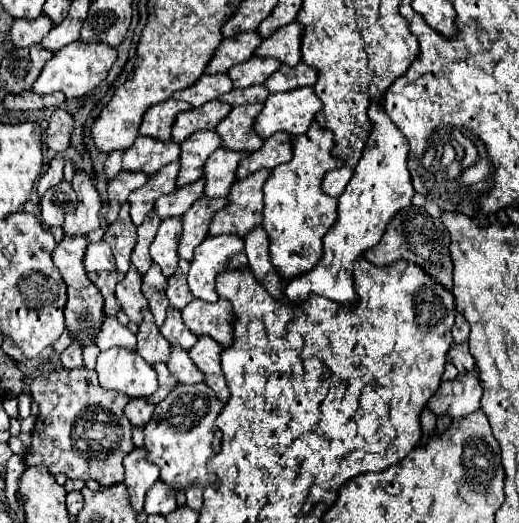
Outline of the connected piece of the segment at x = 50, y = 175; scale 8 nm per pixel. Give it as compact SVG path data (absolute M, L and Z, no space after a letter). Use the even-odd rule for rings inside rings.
M54 157L54 159L50 161L48 171L42 175L42 179L40 179L40 183L38 183L38 195L40 195L40 197L44 195L44 191L46 191L48 187L54 187L54 183L60 183L60 181L62 181L62 169L64 169L64 159L62 159L62 157Z

